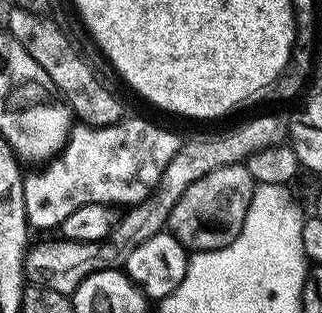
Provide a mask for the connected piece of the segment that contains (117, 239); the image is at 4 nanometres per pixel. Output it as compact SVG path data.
M264 114L261 118L252 118L249 122L240 122L233 130L224 130L221 134L196 134L193 138L185 137L174 152L170 164L166 166L155 190L149 194L145 202L131 207L128 214L119 219L116 225L100 242L71 242L66 237L59 237L58 242L33 241L28 248L24 261L24 272L27 281L33 286L42 286L46 290L71 295L94 272L114 270L127 267L130 252L138 248L150 236L161 233L168 225L168 217L174 204L194 184L194 180L202 180L206 172L214 172L214 168L229 166L235 162L247 163L254 152L265 150L267 146L279 146L286 138L286 122L275 118L272 114Z

